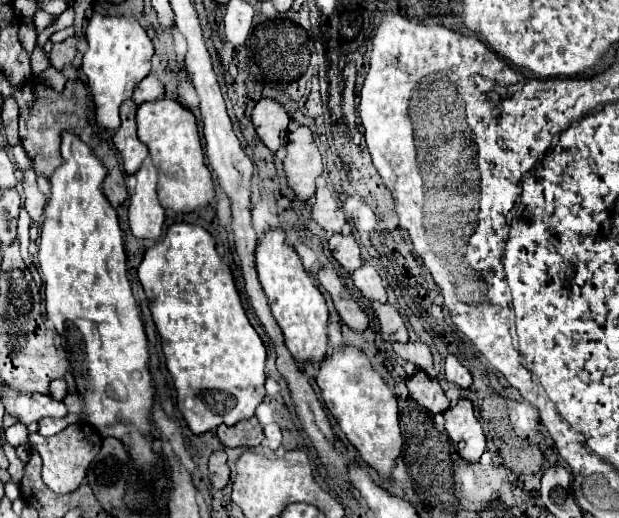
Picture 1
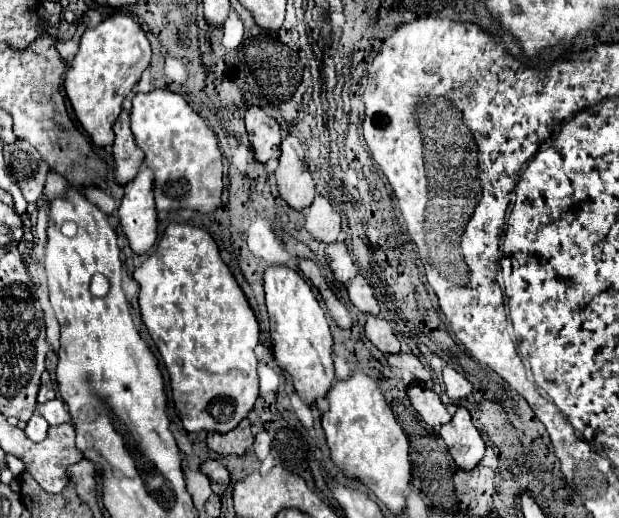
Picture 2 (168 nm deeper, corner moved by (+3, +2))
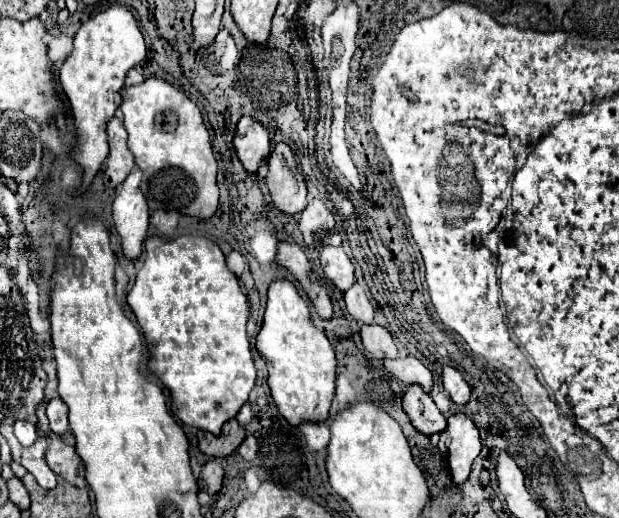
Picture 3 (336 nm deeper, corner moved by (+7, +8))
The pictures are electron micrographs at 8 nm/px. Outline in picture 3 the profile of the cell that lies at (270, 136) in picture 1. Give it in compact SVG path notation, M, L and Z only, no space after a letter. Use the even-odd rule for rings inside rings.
M243 116L237 124L233 146L247 172L257 172L269 156L269 132L249 116Z

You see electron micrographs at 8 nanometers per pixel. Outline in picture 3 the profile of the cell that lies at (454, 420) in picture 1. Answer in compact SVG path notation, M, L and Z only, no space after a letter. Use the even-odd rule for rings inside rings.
M453 414L441 434L447 438L447 464L455 484L463 484L471 472L471 464L481 452L477 426L465 414Z

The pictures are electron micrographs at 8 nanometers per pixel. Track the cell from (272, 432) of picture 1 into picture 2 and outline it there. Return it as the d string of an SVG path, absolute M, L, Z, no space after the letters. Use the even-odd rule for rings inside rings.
M259 432L255 436L255 444L253 444L253 450L257 454L259 460L265 460L265 456L269 454L269 448L271 448L271 438L267 432Z

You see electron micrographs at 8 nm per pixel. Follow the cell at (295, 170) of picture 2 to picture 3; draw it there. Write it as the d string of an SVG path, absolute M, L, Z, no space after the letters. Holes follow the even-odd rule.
M277 144L267 164L269 172L265 176L265 184L273 204L289 216L301 212L307 206L307 186L297 170L291 148L287 144Z

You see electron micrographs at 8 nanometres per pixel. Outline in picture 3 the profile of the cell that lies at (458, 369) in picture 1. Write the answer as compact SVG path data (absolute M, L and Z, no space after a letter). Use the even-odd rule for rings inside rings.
M445 366L443 368L443 388L445 392L451 396L451 400L455 404L467 404L469 402L469 396L471 396L471 388L469 384L463 380L461 372L451 368L451 366Z

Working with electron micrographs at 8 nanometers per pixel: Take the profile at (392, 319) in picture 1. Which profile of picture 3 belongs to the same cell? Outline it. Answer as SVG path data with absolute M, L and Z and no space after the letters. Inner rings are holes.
M377 324L371 326L361 326L361 340L365 350L373 356L373 358L397 358L397 346L393 342L393 336Z

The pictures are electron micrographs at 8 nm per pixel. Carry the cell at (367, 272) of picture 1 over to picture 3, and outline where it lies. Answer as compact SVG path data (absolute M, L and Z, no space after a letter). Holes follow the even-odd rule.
M353 284L345 292L345 306L347 306L347 314L355 318L359 324L373 324L373 306L359 284Z

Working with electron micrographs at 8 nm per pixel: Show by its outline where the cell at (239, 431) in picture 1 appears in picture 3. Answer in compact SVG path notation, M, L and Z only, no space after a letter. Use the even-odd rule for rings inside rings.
M231 418L229 422L223 424L223 430L219 436L199 430L197 438L199 438L199 450L203 454L215 456L215 458L225 458L231 452L235 452L239 448L239 444L245 440L245 428L235 418Z

